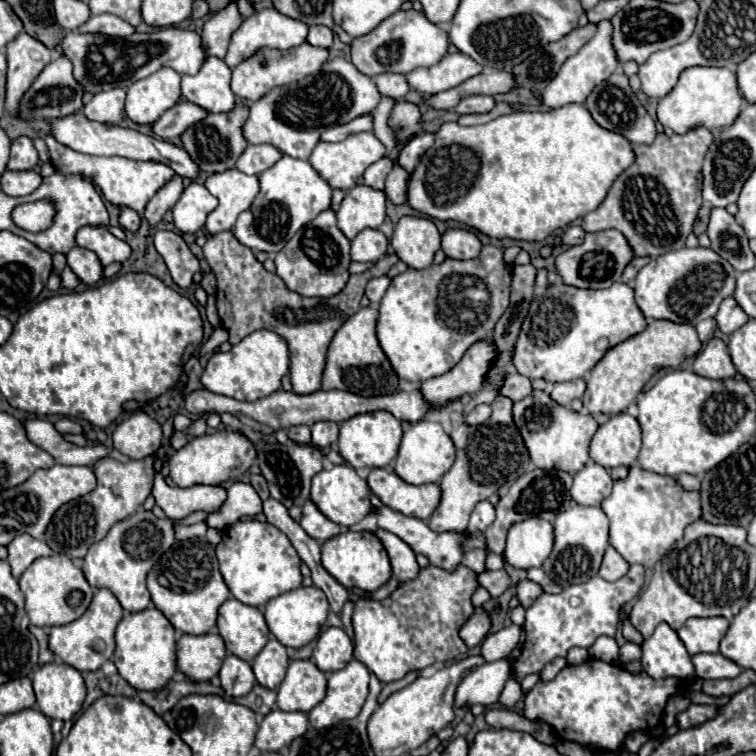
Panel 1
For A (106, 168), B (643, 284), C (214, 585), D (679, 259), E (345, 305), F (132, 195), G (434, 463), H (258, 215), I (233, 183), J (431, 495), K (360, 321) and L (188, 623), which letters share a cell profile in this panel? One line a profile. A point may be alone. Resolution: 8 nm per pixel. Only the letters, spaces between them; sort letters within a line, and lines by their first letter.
A F
B D
C L
E
G
H
I
J
K

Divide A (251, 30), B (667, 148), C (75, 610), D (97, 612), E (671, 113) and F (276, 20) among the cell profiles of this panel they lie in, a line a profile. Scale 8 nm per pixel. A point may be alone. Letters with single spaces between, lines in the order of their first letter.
A F
B
C
D
E

